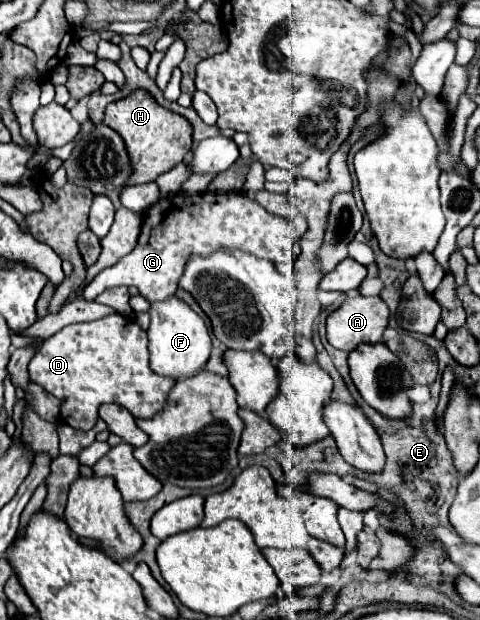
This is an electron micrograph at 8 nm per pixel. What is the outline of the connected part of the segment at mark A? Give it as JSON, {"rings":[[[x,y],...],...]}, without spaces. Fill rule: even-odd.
{"rings":[[[379,297],[345,299],[345,303],[327,317],[327,341],[335,349],[351,353],[361,343],[381,343],[387,323],[389,323],[389,309]]]}

